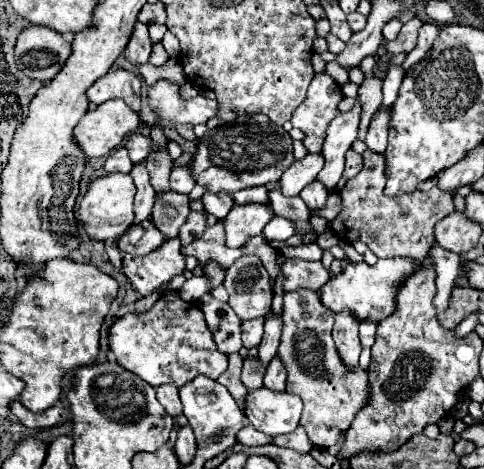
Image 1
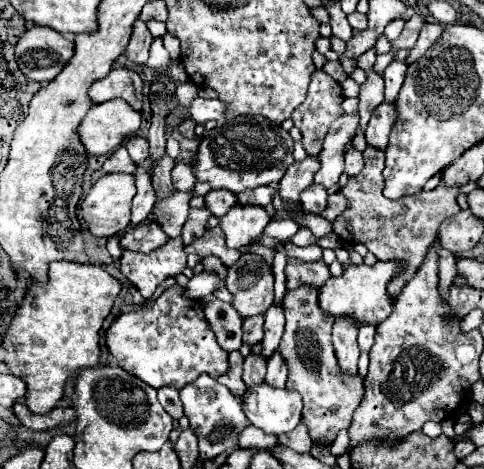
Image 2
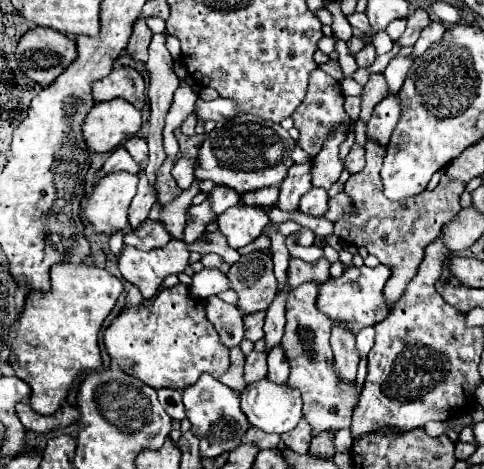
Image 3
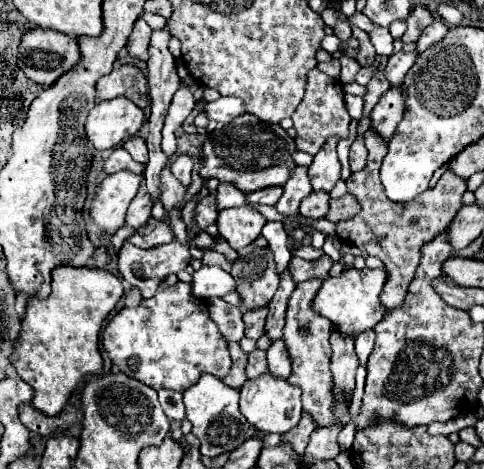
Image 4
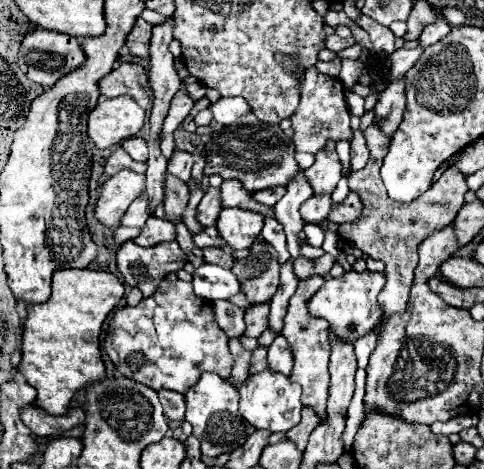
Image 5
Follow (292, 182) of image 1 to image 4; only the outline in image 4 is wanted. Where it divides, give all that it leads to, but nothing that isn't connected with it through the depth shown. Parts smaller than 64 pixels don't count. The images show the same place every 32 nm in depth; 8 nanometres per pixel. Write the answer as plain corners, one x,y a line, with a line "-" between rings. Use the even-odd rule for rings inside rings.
306,166
292,168
292,176
284,182
282,190
284,192
282,192
276,208
284,216
288,216
284,220
284,224
288,224
288,226
300,226
298,218
296,218
298,216
298,206
300,206
302,198
312,192
312,186
310,186
310,180
308,180
308,168

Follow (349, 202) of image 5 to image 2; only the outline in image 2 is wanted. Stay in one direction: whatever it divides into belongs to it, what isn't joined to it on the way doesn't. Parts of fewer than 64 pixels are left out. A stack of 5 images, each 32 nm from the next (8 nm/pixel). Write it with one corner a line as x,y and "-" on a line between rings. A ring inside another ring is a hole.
336,192
336,194
330,194
328,196
328,204
326,204
326,208
324,208
324,214
320,214
320,216
324,216
326,220
334,220
336,216
340,216
342,212
346,210
346,200
344,200
344,196
340,194
340,192

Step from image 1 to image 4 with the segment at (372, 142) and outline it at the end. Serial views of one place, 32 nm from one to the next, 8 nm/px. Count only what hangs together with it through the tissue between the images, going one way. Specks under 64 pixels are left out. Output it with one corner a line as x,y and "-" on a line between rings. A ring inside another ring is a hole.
402,86
390,88
372,110
370,130
374,130
378,136
384,136
384,140
388,142
392,138
392,132
396,130
400,118
402,118
402,112
404,112

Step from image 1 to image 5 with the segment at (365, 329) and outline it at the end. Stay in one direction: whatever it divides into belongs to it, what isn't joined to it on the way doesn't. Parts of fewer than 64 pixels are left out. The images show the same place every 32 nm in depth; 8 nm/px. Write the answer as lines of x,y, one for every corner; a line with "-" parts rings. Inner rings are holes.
370,332
368,336
362,336
360,340
356,340
354,348
356,348
356,356
358,356
358,366
366,368
368,358
370,358
372,350
376,348
376,332

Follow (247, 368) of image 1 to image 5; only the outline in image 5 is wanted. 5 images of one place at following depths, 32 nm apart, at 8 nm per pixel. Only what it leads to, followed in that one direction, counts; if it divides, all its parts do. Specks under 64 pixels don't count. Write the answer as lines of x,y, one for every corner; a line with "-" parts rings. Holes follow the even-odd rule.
256,348
254,352
252,352
252,358
250,358
250,372
248,374
252,374
252,372
262,372
264,368
268,368
268,360
266,360
266,348

